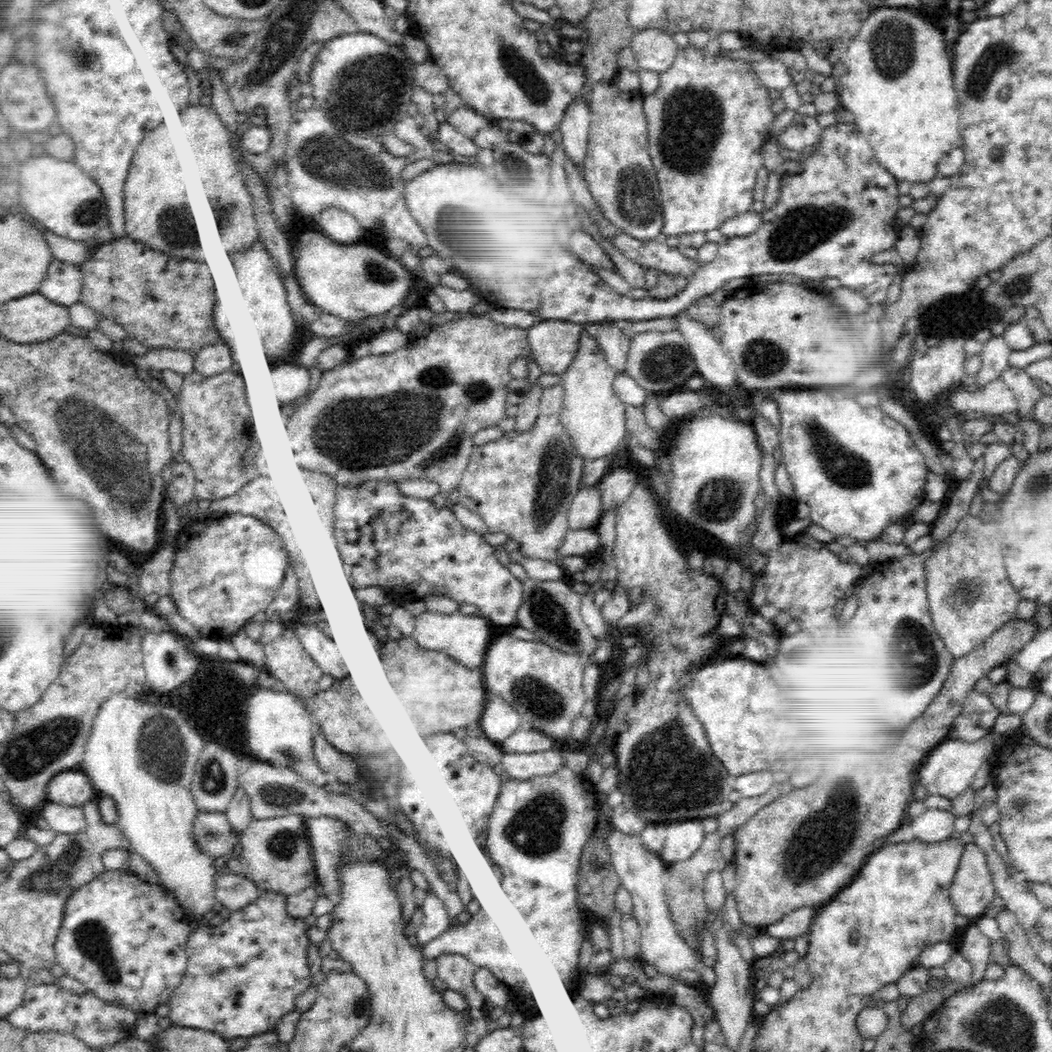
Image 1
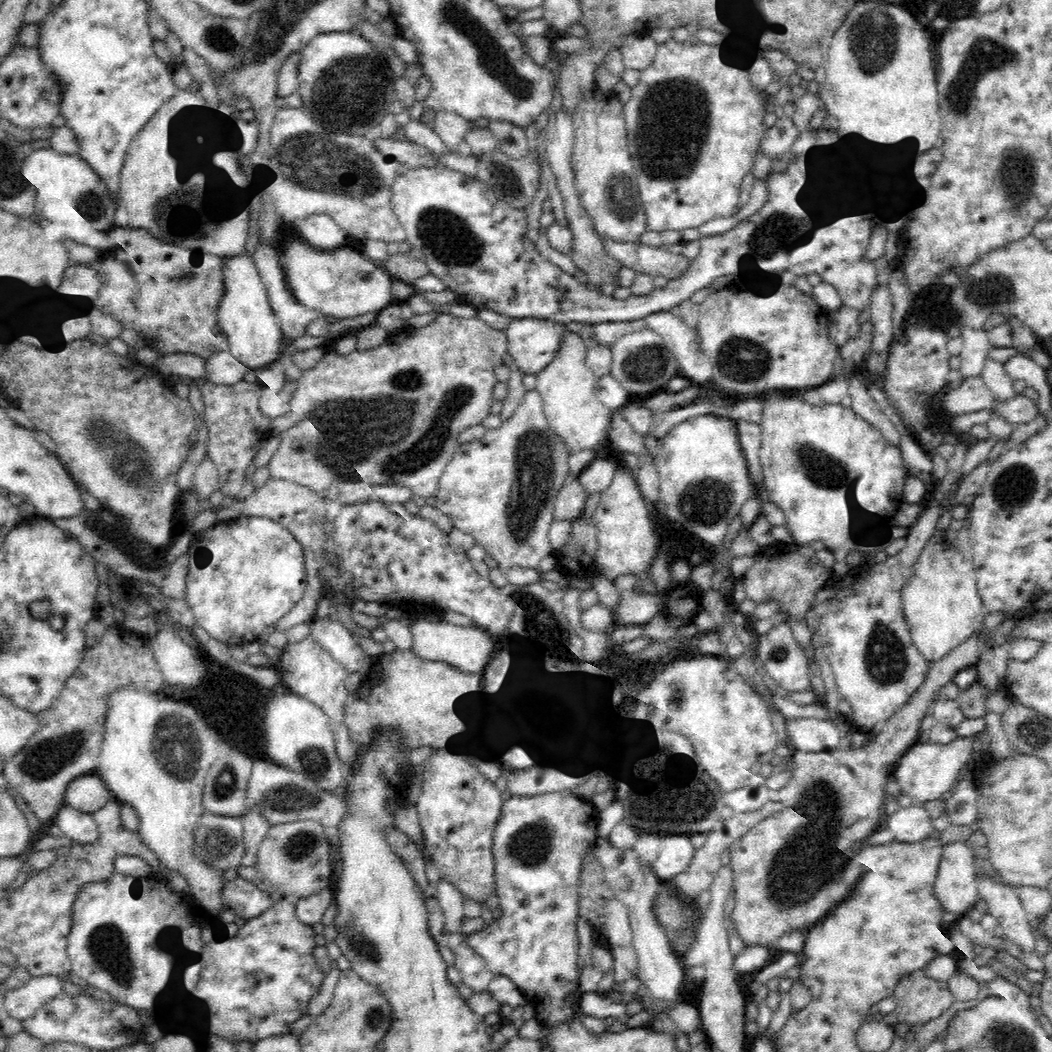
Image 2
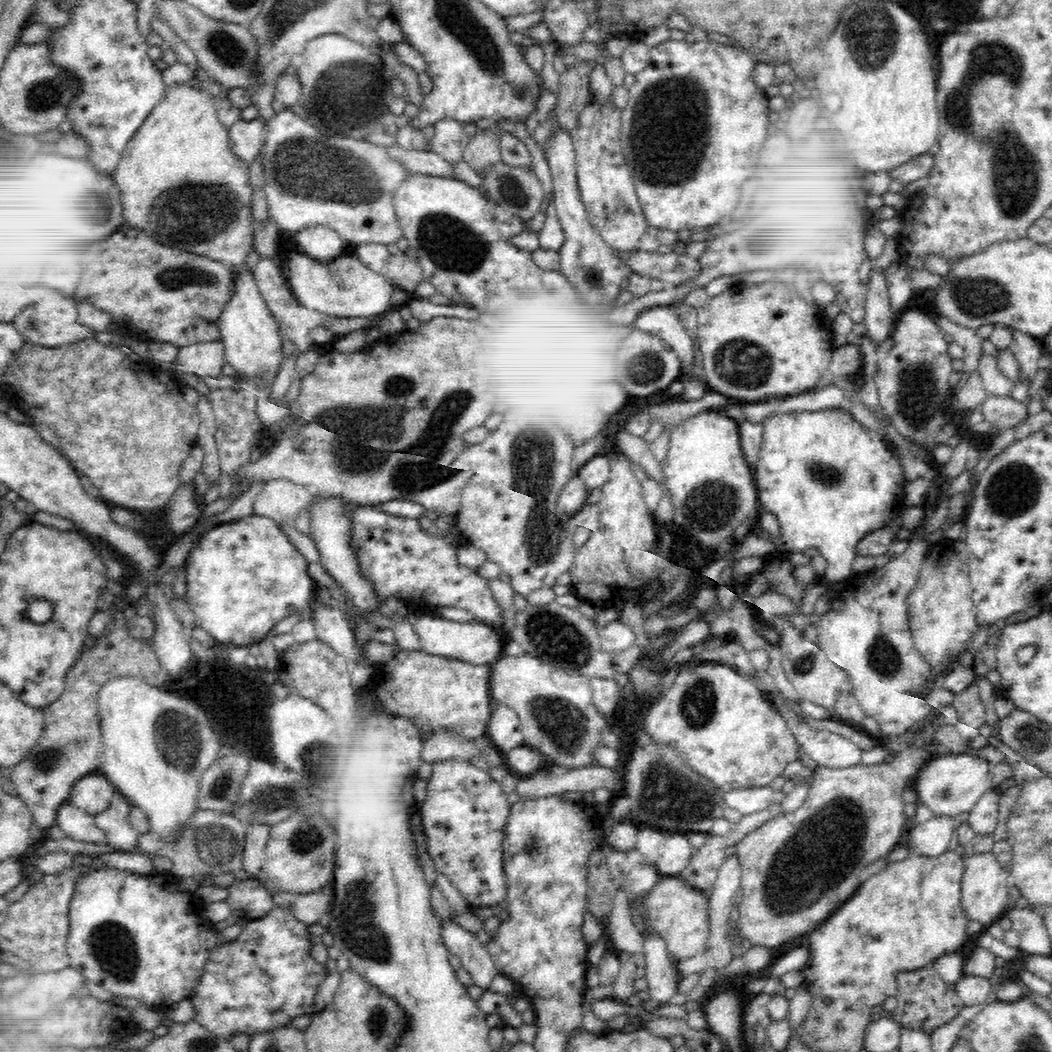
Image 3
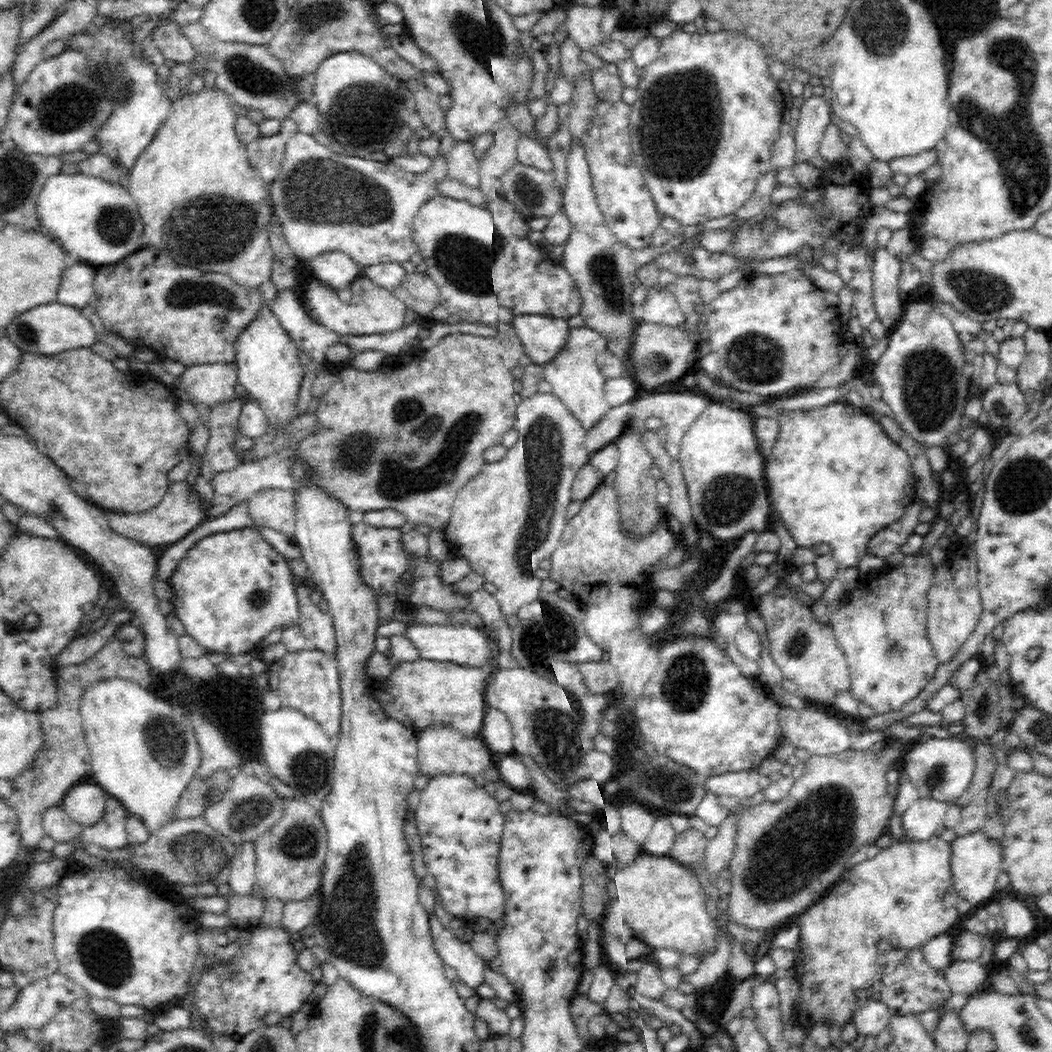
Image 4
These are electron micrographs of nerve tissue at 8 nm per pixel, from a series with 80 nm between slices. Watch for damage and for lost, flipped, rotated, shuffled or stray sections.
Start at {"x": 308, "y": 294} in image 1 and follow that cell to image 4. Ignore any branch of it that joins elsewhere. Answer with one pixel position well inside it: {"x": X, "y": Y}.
{"x": 373, "y": 311}

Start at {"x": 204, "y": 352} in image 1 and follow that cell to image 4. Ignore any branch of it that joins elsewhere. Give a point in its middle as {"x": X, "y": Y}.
{"x": 208, "y": 384}

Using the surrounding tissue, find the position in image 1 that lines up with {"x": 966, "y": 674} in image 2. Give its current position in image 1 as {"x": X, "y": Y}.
{"x": 997, "y": 671}

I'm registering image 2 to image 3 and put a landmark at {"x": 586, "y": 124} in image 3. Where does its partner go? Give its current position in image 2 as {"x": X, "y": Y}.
{"x": 588, "y": 122}

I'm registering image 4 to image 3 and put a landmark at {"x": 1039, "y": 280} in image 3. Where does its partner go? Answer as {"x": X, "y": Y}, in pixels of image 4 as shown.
{"x": 1048, "y": 272}

